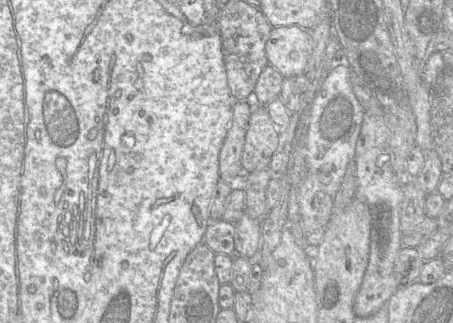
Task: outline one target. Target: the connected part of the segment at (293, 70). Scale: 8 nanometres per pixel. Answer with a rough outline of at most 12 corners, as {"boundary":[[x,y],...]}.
{"boundary":[[297,25],[273,27],[265,49],[284,78],[305,73],[311,33]]}

